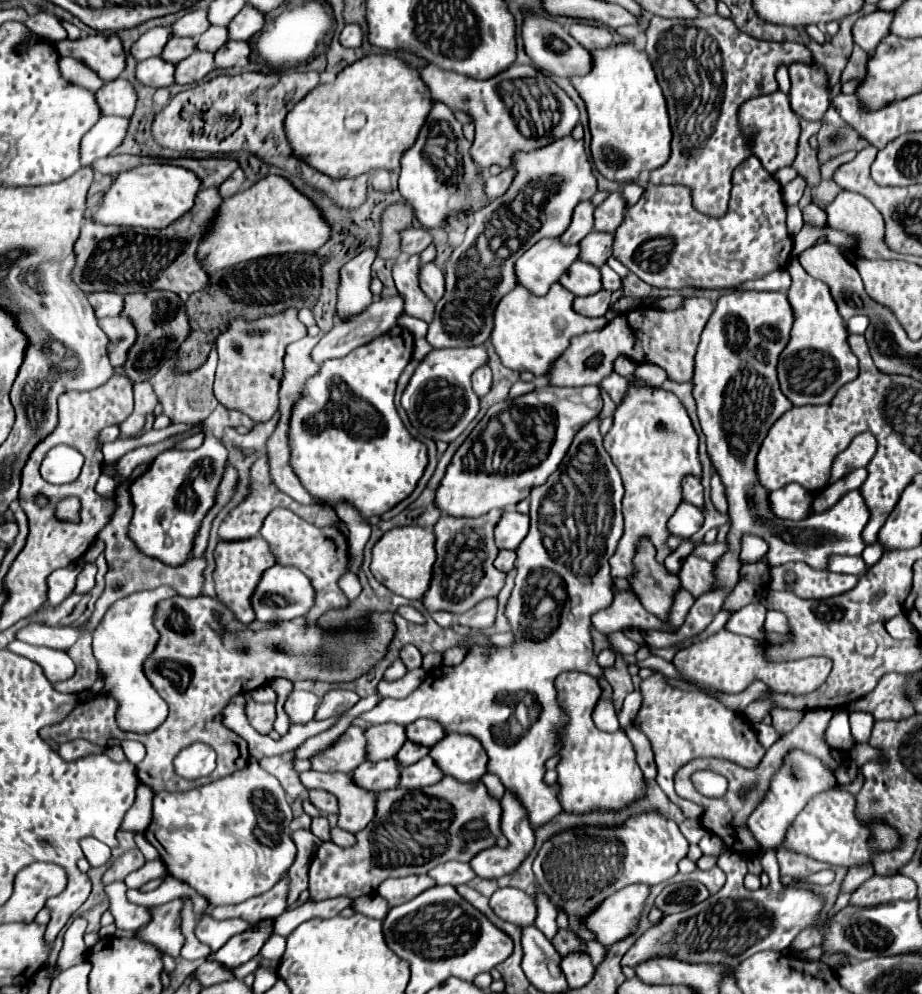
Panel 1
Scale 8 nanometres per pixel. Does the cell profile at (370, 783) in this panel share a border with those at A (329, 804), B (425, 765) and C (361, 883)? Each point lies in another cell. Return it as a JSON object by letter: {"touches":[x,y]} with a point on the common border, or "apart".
{"A":"apart","B":{"touches":[399,776]},"C":{"touches":[387,789]}}

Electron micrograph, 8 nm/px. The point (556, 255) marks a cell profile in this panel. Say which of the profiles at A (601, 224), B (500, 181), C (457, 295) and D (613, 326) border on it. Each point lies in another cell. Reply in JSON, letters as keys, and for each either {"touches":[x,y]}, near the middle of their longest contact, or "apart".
{"A":"apart","B":"apart","C":{"touches":[526,251]},"D":"apart"}

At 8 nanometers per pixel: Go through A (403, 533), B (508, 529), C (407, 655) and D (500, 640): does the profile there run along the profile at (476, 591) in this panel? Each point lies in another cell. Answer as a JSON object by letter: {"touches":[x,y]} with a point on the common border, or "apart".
{"A":{"touches":[433,564]},"B":{"touches":[494,530]},"C":"apart","D":"apart"}

